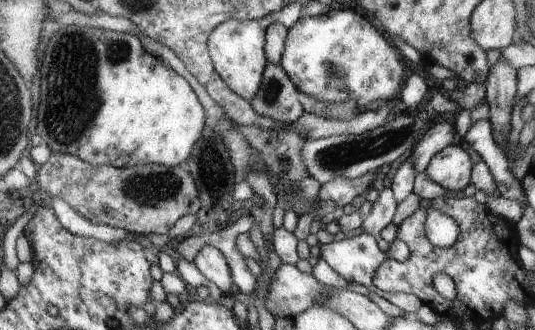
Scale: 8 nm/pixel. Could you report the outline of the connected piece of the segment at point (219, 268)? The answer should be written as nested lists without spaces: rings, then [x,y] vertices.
[[[210,244],[204,245],[197,252],[193,264],[209,282],[213,282],[221,290],[222,294],[230,297],[231,292],[236,289],[229,262],[227,262],[225,254],[217,247]]]

